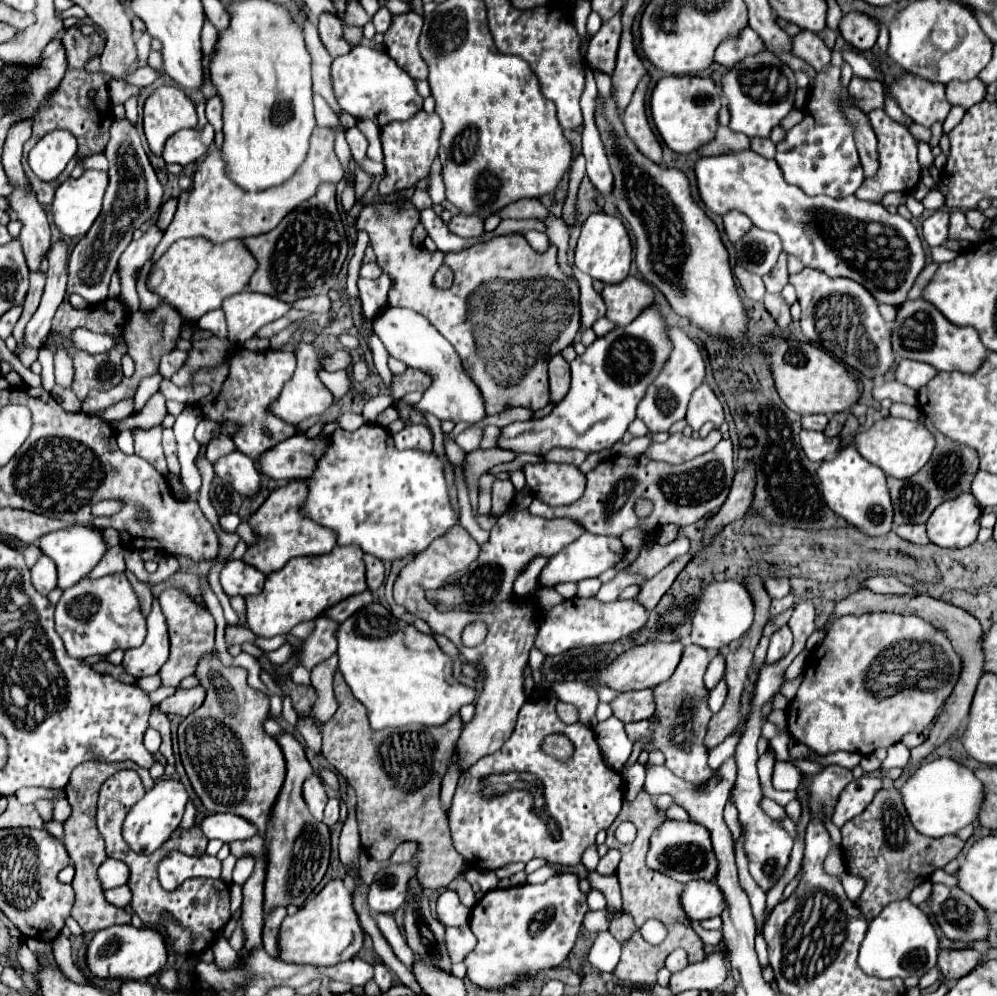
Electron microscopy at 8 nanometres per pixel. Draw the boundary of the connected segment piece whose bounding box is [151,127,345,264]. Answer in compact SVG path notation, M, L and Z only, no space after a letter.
M317 127L311 135L309 155L307 155L305 163L299 167L299 171L287 183L283 183L279 187L271 187L261 193L255 193L255 197L251 197L251 193L243 191L241 187L235 187L235 183L231 183L231 179L227 179L219 151L209 153L209 157L205 157L205 161L201 161L197 165L191 191L181 193L177 213L175 213L171 225L165 229L165 235L151 257L152 264L157 262L159 257L169 249L169 245L175 243L177 239L205 237L211 243L225 243L229 239L245 239L245 237L253 237L253 235L271 231L273 227L279 225L283 215L287 215L303 199L309 199L311 195L315 195L315 191L321 183L339 183L343 179L345 171L333 151L333 145L335 145L333 131L325 129L325 127Z

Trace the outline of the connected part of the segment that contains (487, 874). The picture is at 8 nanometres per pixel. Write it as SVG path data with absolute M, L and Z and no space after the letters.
M469 871L467 875L467 881L469 883L479 883L481 885L481 891L493 891L497 889L497 875L493 871Z

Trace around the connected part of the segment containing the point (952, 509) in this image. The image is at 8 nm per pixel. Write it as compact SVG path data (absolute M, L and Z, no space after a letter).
M971 493L949 499L941 503L925 523L929 541L949 549L969 547L977 539L979 517L981 507Z

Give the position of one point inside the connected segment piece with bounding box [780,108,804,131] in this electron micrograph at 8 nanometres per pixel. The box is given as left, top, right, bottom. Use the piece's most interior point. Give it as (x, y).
(796, 115)

